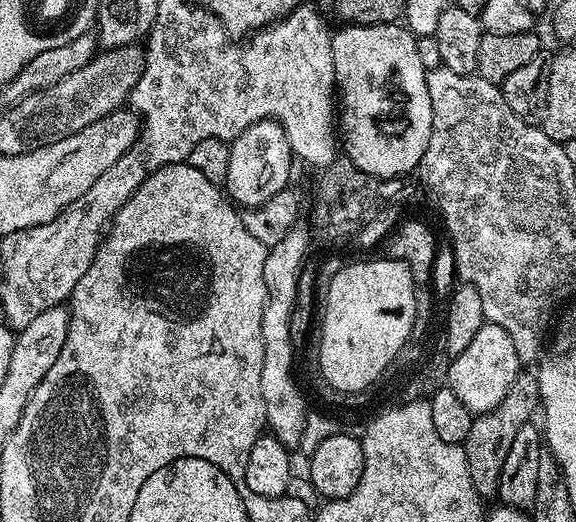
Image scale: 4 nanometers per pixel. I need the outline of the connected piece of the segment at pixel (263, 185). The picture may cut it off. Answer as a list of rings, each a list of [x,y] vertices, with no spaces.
[[[259,120],[249,126],[238,136],[230,141],[231,153],[229,154],[229,174],[225,185],[225,192],[236,205],[244,209],[261,206],[273,194],[277,194],[288,187],[291,176],[293,157],[291,147],[285,138],[285,130],[275,120]]]

